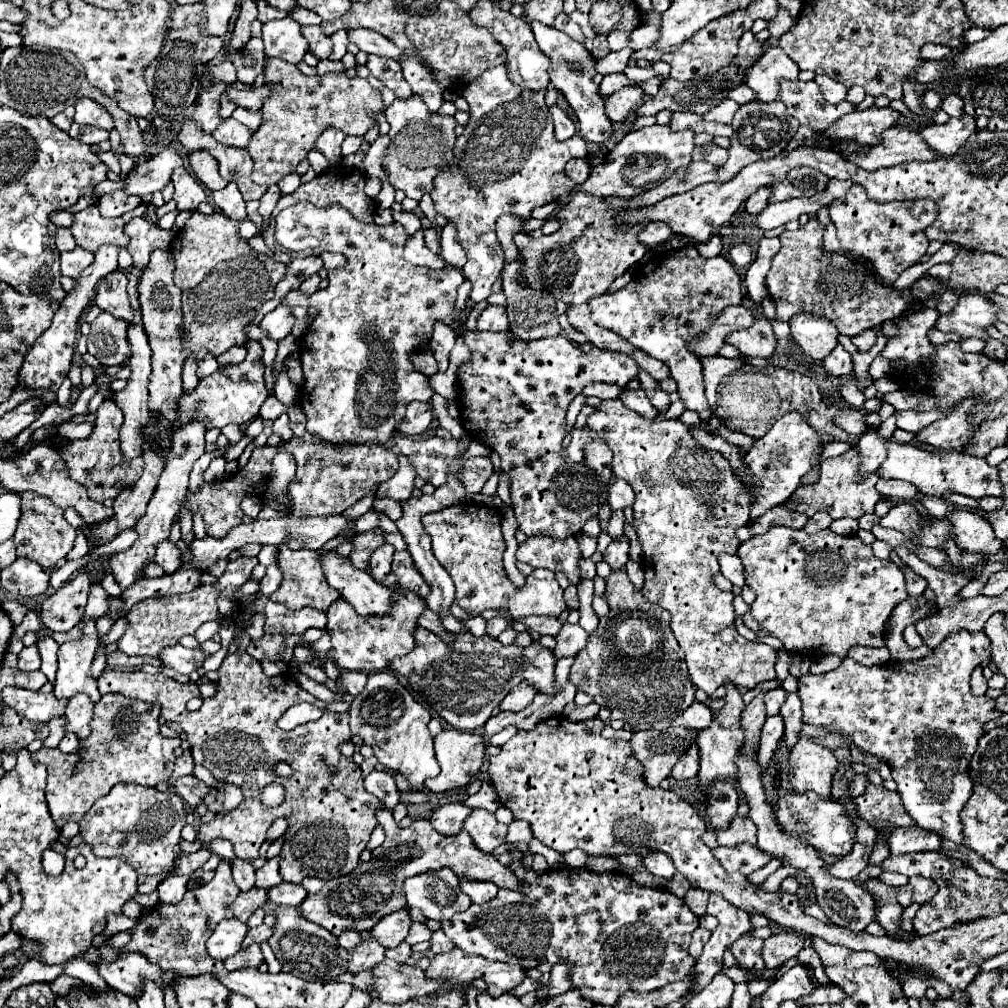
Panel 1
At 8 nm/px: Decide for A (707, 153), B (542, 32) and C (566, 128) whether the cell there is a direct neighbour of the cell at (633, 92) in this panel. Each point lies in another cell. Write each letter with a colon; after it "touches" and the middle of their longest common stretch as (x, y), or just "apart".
A: apart
B: touches (606, 112)
C: apart

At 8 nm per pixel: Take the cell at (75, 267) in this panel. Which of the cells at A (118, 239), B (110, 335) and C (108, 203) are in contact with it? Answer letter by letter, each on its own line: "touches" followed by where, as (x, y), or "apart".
A: touches (84, 248)
B: apart
C: apart

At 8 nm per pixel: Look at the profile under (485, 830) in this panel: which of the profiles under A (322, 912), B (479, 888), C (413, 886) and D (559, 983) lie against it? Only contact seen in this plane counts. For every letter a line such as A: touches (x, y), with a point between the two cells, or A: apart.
A: touches (478, 846)
B: apart
C: apart
D: apart

